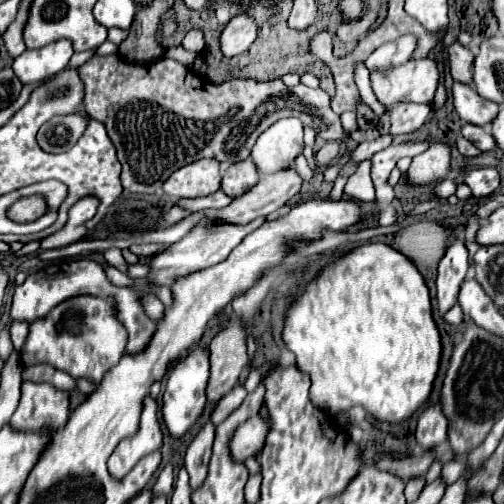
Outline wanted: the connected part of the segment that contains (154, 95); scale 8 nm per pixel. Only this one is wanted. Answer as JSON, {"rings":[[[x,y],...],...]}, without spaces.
{"rings":[[[116,54],[110,56],[94,56],[86,64],[80,66],[80,76],[86,86],[84,106],[86,112],[100,120],[112,144],[116,146],[118,160],[122,164],[122,186],[132,194],[154,194],[160,190],[162,182],[178,168],[202,160],[216,158],[218,162],[240,162],[250,156],[250,150],[256,138],[276,120],[286,116],[296,116],[304,124],[314,126],[318,136],[324,140],[342,140],[344,130],[340,124],[340,116],[330,108],[330,96],[316,88],[294,86],[288,88],[282,80],[228,80],[216,85],[208,82],[204,76],[196,76],[192,70],[182,64],[162,56],[152,64],[130,64]]]}

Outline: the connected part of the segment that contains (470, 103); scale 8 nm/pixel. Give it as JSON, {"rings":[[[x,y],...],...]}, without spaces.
{"rings":[[[452,84],[452,98],[454,98],[454,108],[460,114],[464,122],[472,122],[478,126],[490,124],[492,118],[496,116],[498,104],[488,102],[476,94],[476,90],[470,84]]]}

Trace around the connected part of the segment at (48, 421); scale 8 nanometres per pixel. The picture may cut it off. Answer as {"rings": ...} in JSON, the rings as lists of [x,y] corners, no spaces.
{"rings":[[[23,381],[19,405],[12,414],[10,426],[22,432],[38,430],[42,426],[56,430],[69,419],[69,405],[67,391],[58,390],[45,382]]]}

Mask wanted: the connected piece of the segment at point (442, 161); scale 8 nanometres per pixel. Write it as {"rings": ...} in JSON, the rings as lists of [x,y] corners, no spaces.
{"rings":[[[430,144],[426,152],[412,158],[408,176],[416,184],[428,184],[448,178],[450,174],[450,148],[446,144]]]}

